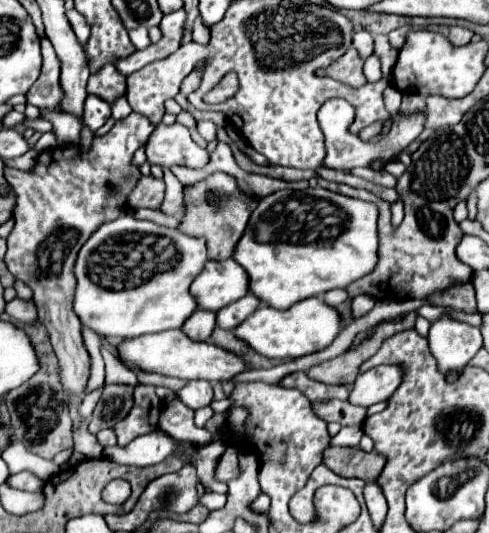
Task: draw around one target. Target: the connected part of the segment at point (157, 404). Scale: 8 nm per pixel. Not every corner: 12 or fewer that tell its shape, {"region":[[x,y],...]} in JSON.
{"region":[[136,384],[132,410],[112,426],[118,446],[156,430],[162,400]]}

